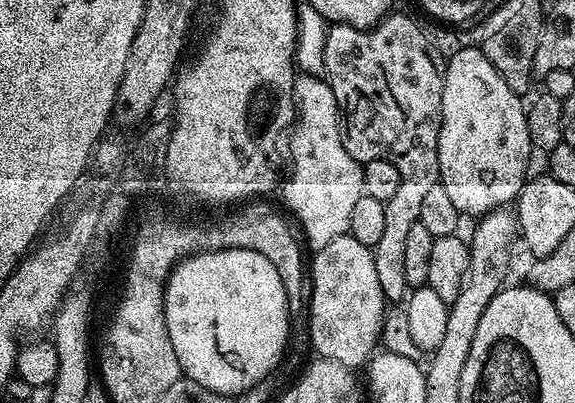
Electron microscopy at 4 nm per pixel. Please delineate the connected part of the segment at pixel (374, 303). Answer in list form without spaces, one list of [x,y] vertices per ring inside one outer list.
[[[347,233],[335,237],[335,241],[327,241],[327,245],[323,245],[323,249],[319,249],[312,256],[313,259],[313,285],[307,291],[307,303],[309,299],[309,339],[313,342],[313,347],[317,350],[316,354],[323,359],[334,359],[339,361],[343,365],[347,365],[350,369],[357,369],[357,366],[364,364],[366,360],[374,354],[375,348],[378,346],[381,339],[381,329],[383,326],[383,320],[387,314],[387,300],[383,289],[379,285],[379,276],[375,273],[375,257],[373,256],[373,248],[367,245],[362,245],[361,242],[355,241],[355,237],[351,237]]]

